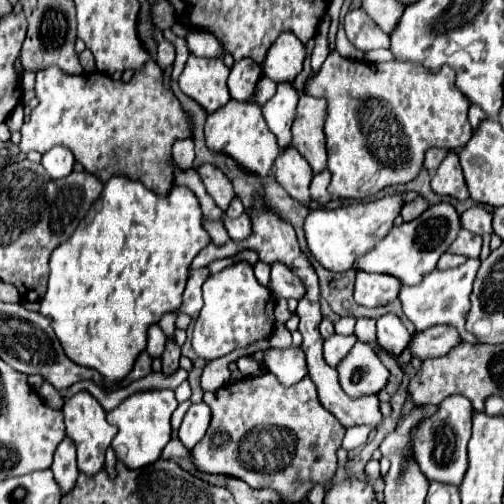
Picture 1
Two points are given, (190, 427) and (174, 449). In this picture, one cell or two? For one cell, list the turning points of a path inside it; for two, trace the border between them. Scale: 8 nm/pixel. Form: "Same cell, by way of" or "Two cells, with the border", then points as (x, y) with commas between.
Two cells, with the border (177, 438), (179, 438), (181, 444), (183, 444), (183, 446), (185, 446), (185, 448), (188, 451), (190, 451)

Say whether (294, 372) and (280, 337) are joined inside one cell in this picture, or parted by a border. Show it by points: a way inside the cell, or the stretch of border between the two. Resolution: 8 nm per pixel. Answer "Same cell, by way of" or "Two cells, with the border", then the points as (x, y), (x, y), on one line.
Two cells, with the border (270, 348), (285, 349), (291, 348), (291, 346), (293, 345)

